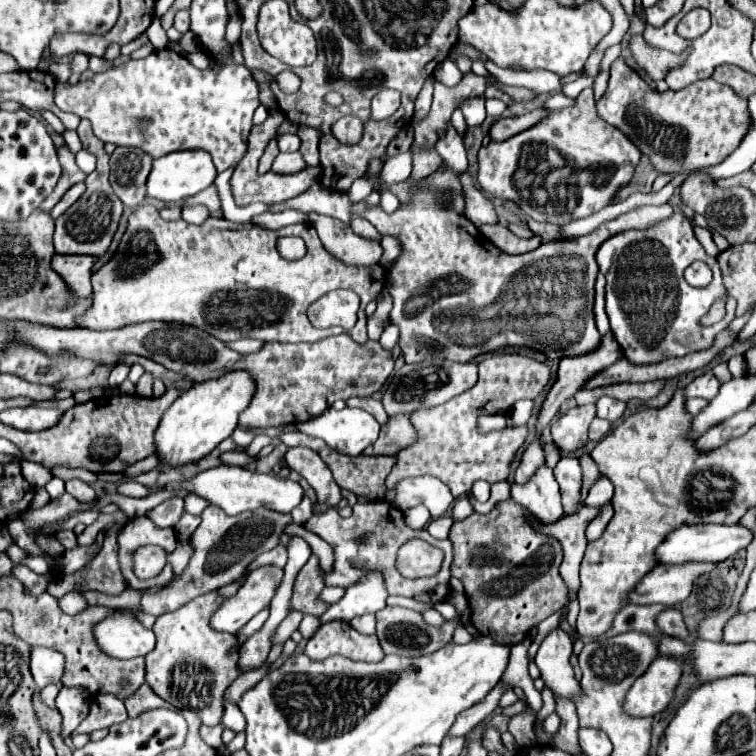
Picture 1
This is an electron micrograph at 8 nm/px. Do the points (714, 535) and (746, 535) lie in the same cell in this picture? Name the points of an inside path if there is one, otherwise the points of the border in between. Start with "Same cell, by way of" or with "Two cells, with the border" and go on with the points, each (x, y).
Same cell, by way of (745, 534)

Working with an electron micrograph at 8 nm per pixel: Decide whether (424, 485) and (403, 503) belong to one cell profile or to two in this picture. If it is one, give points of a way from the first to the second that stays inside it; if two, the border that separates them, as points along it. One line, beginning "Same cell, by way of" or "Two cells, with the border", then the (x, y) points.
Same cell, by way of (411, 491)

